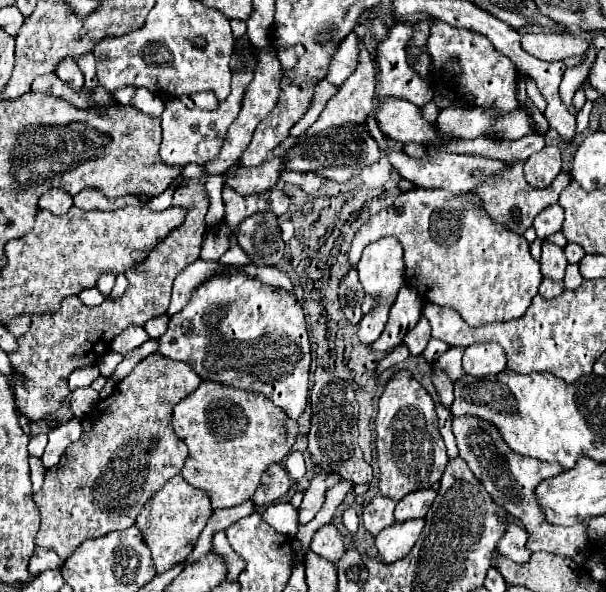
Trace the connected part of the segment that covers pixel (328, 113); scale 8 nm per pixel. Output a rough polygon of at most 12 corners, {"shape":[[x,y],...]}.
{"shape":[[360,41],[358,71],[338,87],[304,135],[364,123],[374,107],[372,57]]}

